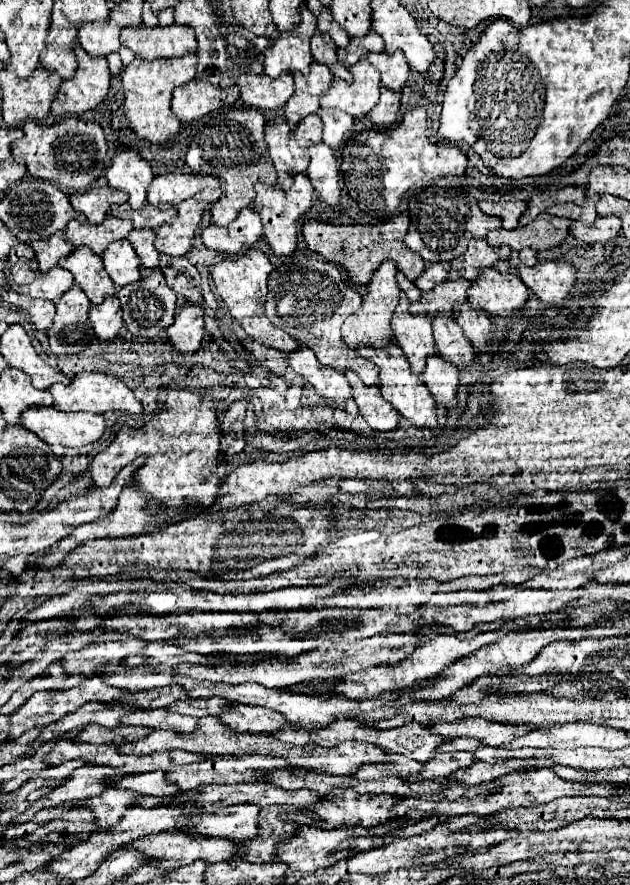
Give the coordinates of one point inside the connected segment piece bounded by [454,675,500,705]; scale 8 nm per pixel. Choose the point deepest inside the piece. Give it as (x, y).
(473, 693)

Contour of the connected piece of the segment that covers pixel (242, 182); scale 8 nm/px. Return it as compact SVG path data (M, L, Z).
M226 109L216 113L216 177L222 183L222 197L212 203L212 219L214 223L228 227L240 209L252 205L256 191L256 181L274 185L276 183L276 171L268 157L268 147L264 141L264 125L266 119L258 109Z

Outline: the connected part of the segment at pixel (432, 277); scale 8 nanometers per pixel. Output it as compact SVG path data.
M430 263L424 273L420 277L416 277L414 285L422 291L430 291L432 287L436 287L438 283L442 283L446 279L450 271L450 263Z

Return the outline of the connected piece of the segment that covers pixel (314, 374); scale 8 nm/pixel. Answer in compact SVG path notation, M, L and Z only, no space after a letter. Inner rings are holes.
M302 347L298 351L288 353L288 365L300 373L322 397L332 401L346 401L352 397L352 389L344 377L344 373L324 367L312 353L312 349Z

